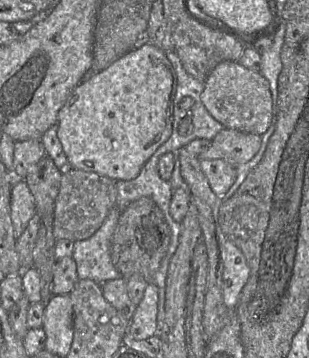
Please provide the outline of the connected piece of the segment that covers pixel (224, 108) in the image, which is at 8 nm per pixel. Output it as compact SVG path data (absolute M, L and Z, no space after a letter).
M223 61L209 73L201 100L210 115L224 128L262 136L271 124L273 100L269 82L260 71L248 69L238 61Z

